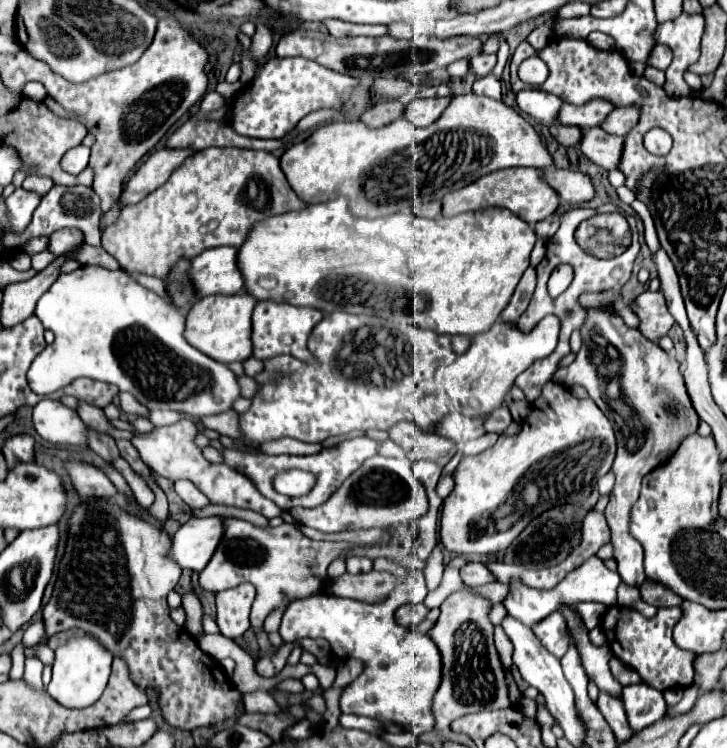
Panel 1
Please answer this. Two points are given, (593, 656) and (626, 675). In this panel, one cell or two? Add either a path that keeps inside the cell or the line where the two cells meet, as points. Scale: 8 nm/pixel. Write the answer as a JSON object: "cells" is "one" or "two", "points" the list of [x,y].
{"cells":"two","points":[[613,656],[609,661],[610,670],[614,678],[616,678],[618,682],[622,684],[623,687]]}

